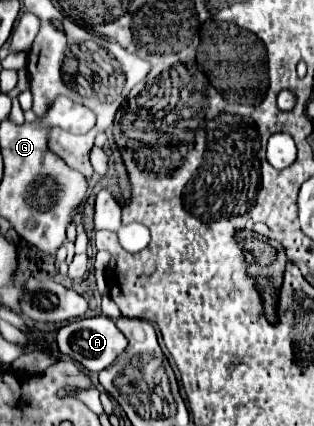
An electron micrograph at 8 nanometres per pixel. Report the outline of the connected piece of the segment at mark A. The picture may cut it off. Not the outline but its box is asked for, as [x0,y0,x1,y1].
[57,316,127,372]

